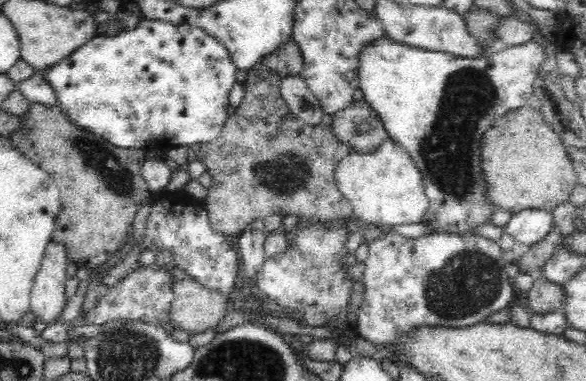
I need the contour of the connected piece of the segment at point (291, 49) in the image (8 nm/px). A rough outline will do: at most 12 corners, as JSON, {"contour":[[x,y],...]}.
{"contour":[[293,39],[264,55],[260,63],[282,78],[304,66]]}

